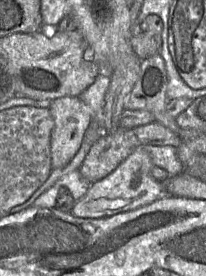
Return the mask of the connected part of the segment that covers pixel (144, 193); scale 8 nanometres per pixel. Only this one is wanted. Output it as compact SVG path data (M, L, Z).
M142 144L125 158L111 173L92 183L86 194L77 200L70 213L83 218L101 218L133 210L147 205L166 195L162 182L151 175L154 166L151 157Z

